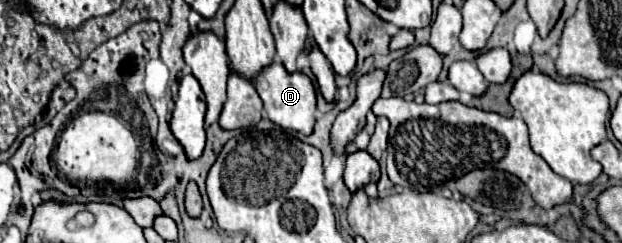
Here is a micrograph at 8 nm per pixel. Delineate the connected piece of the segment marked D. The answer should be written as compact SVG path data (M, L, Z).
M271 62L269 66L261 68L261 72L255 76L253 86L261 96L271 122L275 122L283 130L299 130L303 134L311 134L317 114L317 92L313 80L307 74L303 74L301 70L287 72L281 62Z

